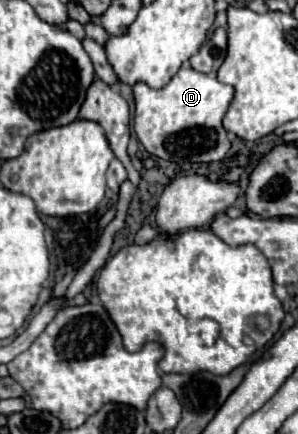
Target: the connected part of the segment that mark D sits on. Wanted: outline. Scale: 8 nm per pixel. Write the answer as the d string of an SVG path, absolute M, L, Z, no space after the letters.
M182 66L178 74L160 90L152 90L148 84L136 84L134 86L134 132L146 152L150 152L156 158L172 160L172 162L214 162L222 160L230 150L230 140L226 130L222 128L222 116L226 114L226 108L234 96L234 88L228 84L222 84L216 80L214 74L202 74L196 72L190 66Z

